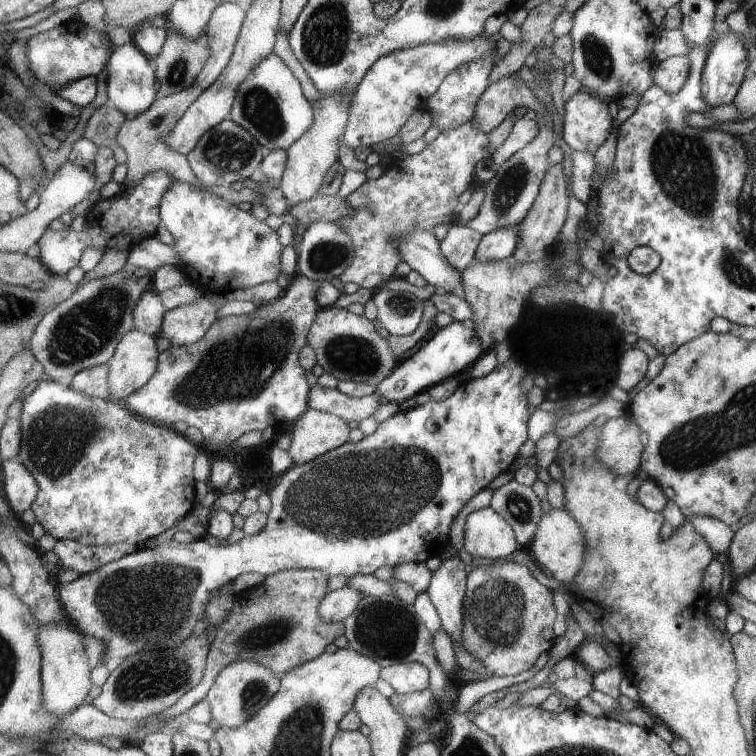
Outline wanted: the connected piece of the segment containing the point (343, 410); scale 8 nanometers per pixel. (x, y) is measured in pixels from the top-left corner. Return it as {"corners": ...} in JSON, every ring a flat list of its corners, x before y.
{"corners":[[318,382,309,396,309,409,327,412,348,422,361,422,372,416,381,407,384,399,375,393,367,397,353,397,337,388,324,388]]}

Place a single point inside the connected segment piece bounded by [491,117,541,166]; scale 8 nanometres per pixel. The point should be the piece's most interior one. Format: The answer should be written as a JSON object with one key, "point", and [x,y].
{"point":[526,130]}

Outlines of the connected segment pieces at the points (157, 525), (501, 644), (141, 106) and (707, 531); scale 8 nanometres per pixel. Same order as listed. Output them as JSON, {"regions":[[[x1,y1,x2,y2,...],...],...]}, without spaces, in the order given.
{"regions":[[[45,378,37,384,34,390,25,395,22,402,22,415,20,422,22,425,22,444,19,452,21,463,33,474,40,487,36,503,33,504,32,511,36,517,36,523,40,523,43,529,56,540,79,540,82,544,112,546,113,544,131,544,143,548,144,542,149,542,175,526,177,522,191,515,196,506,195,484,197,480,193,478,193,464,199,454,199,446,189,442,183,434,179,436,174,430,169,430,169,426,157,426,157,423,145,422,137,412,129,409,125,402,113,399,102,400,101,398,87,396,83,392,77,392,73,388,70,380,59,382,50,378]],[[495,562,470,569,468,596,465,598,463,647,483,666,489,674,497,677,517,676,531,670,541,654,549,652,556,642,554,625,557,623,557,608,552,590,543,586,527,566,516,562]],[[132,42,115,47,108,61,106,88,108,102,127,117,139,117,145,114,159,99,160,84,157,82,153,60]],[[693,514,688,519,695,526,697,532,712,545,717,556,730,554,731,544,736,532,733,532,733,528,727,522,701,514]]]}

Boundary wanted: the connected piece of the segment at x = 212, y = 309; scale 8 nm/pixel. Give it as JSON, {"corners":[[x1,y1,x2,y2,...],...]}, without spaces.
{"corners":[[204,297,193,304,179,306,165,314,161,335,176,346,197,343,204,339,213,324,216,324,217,310,216,304]]}

